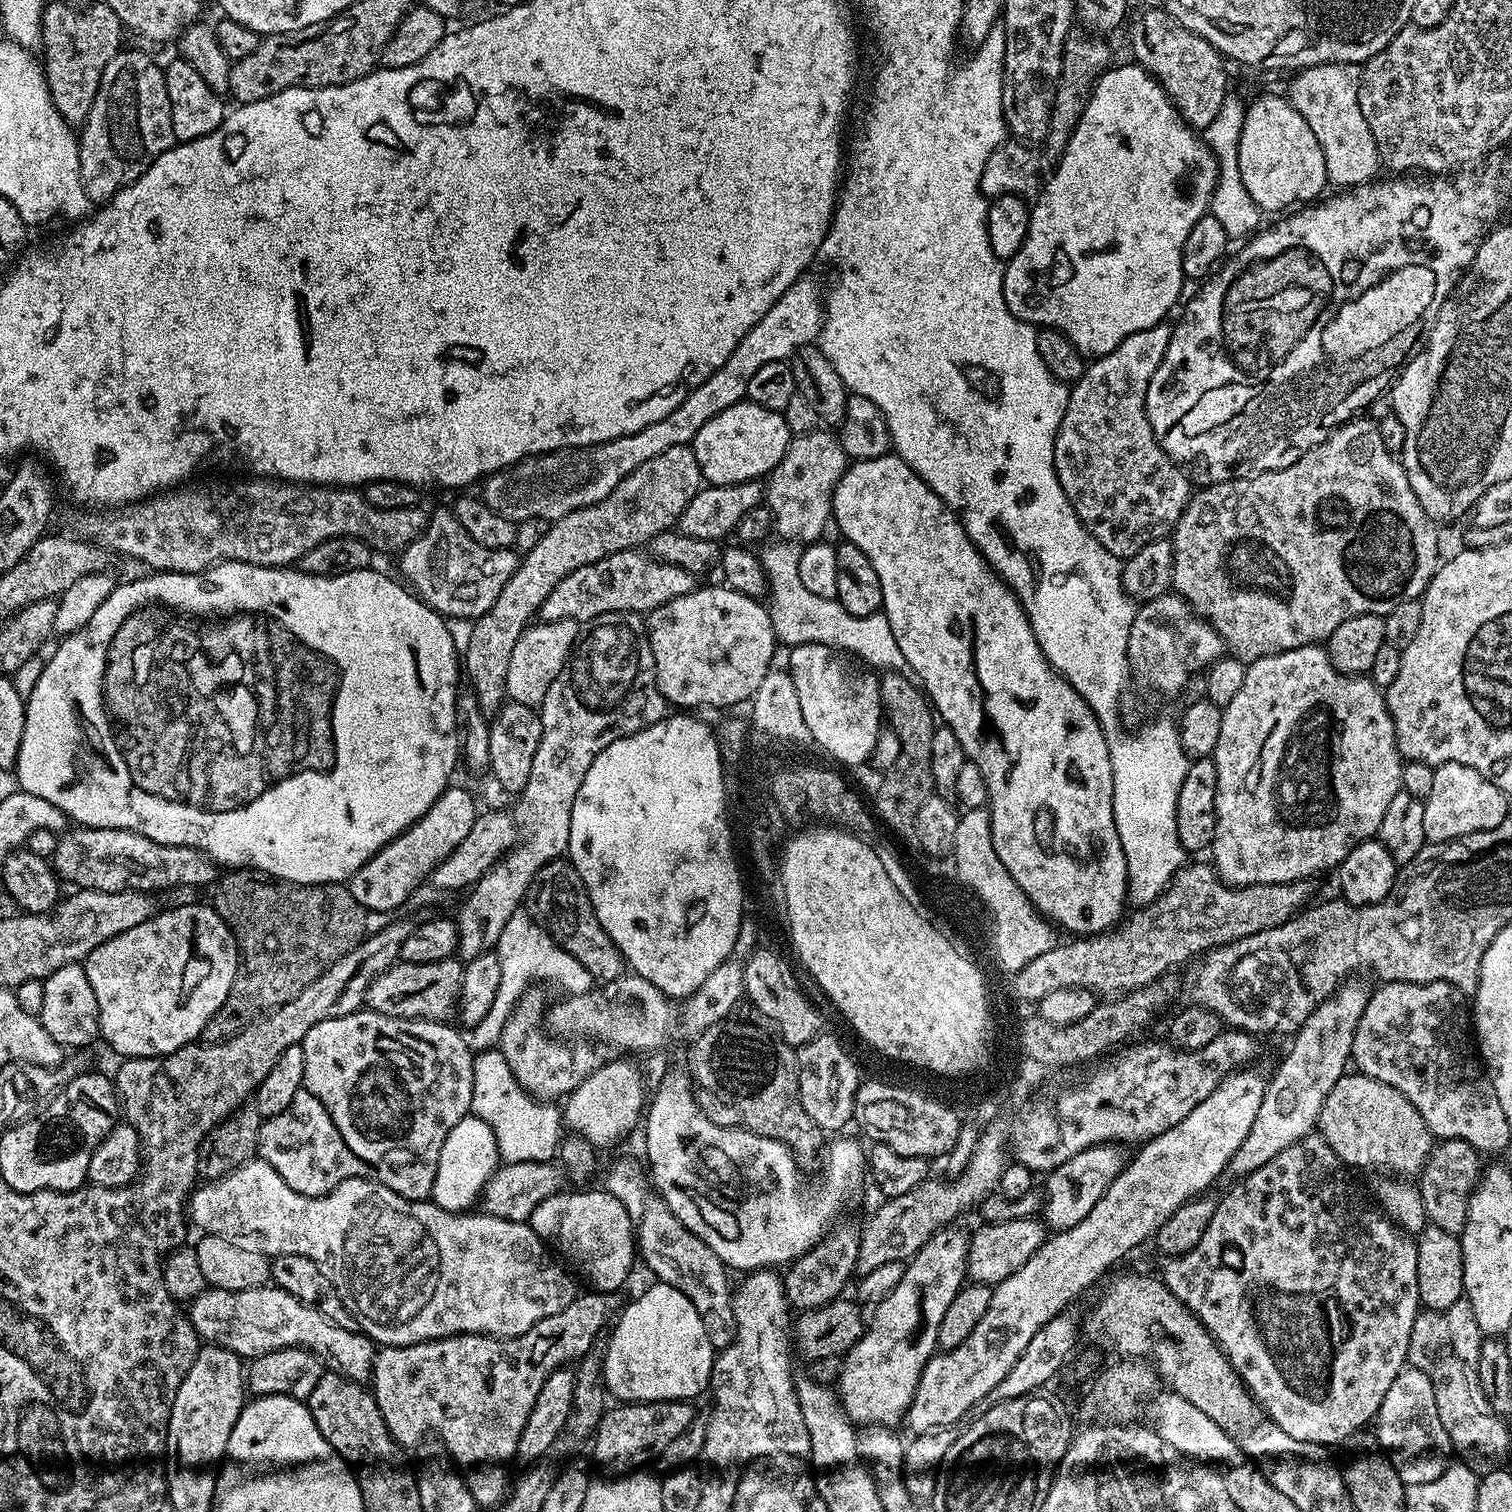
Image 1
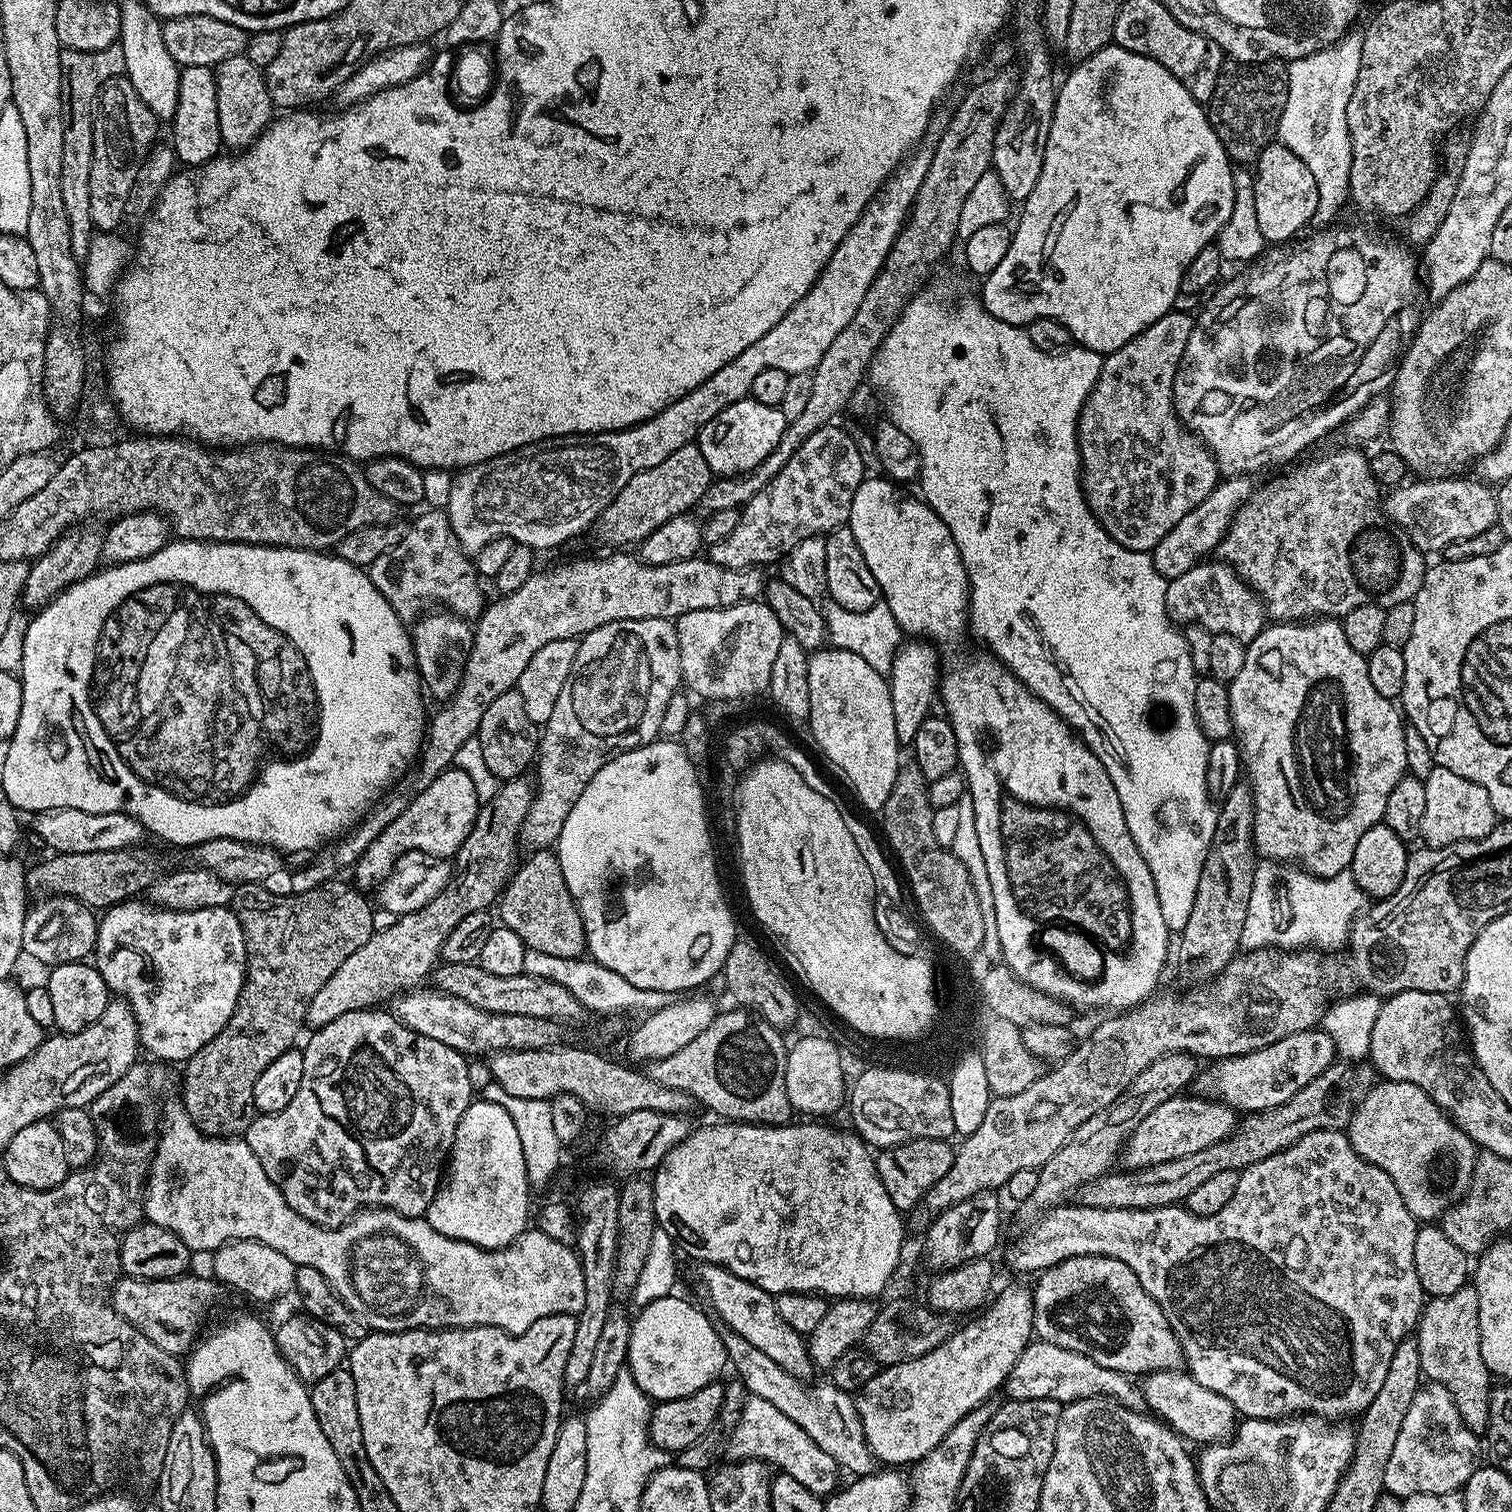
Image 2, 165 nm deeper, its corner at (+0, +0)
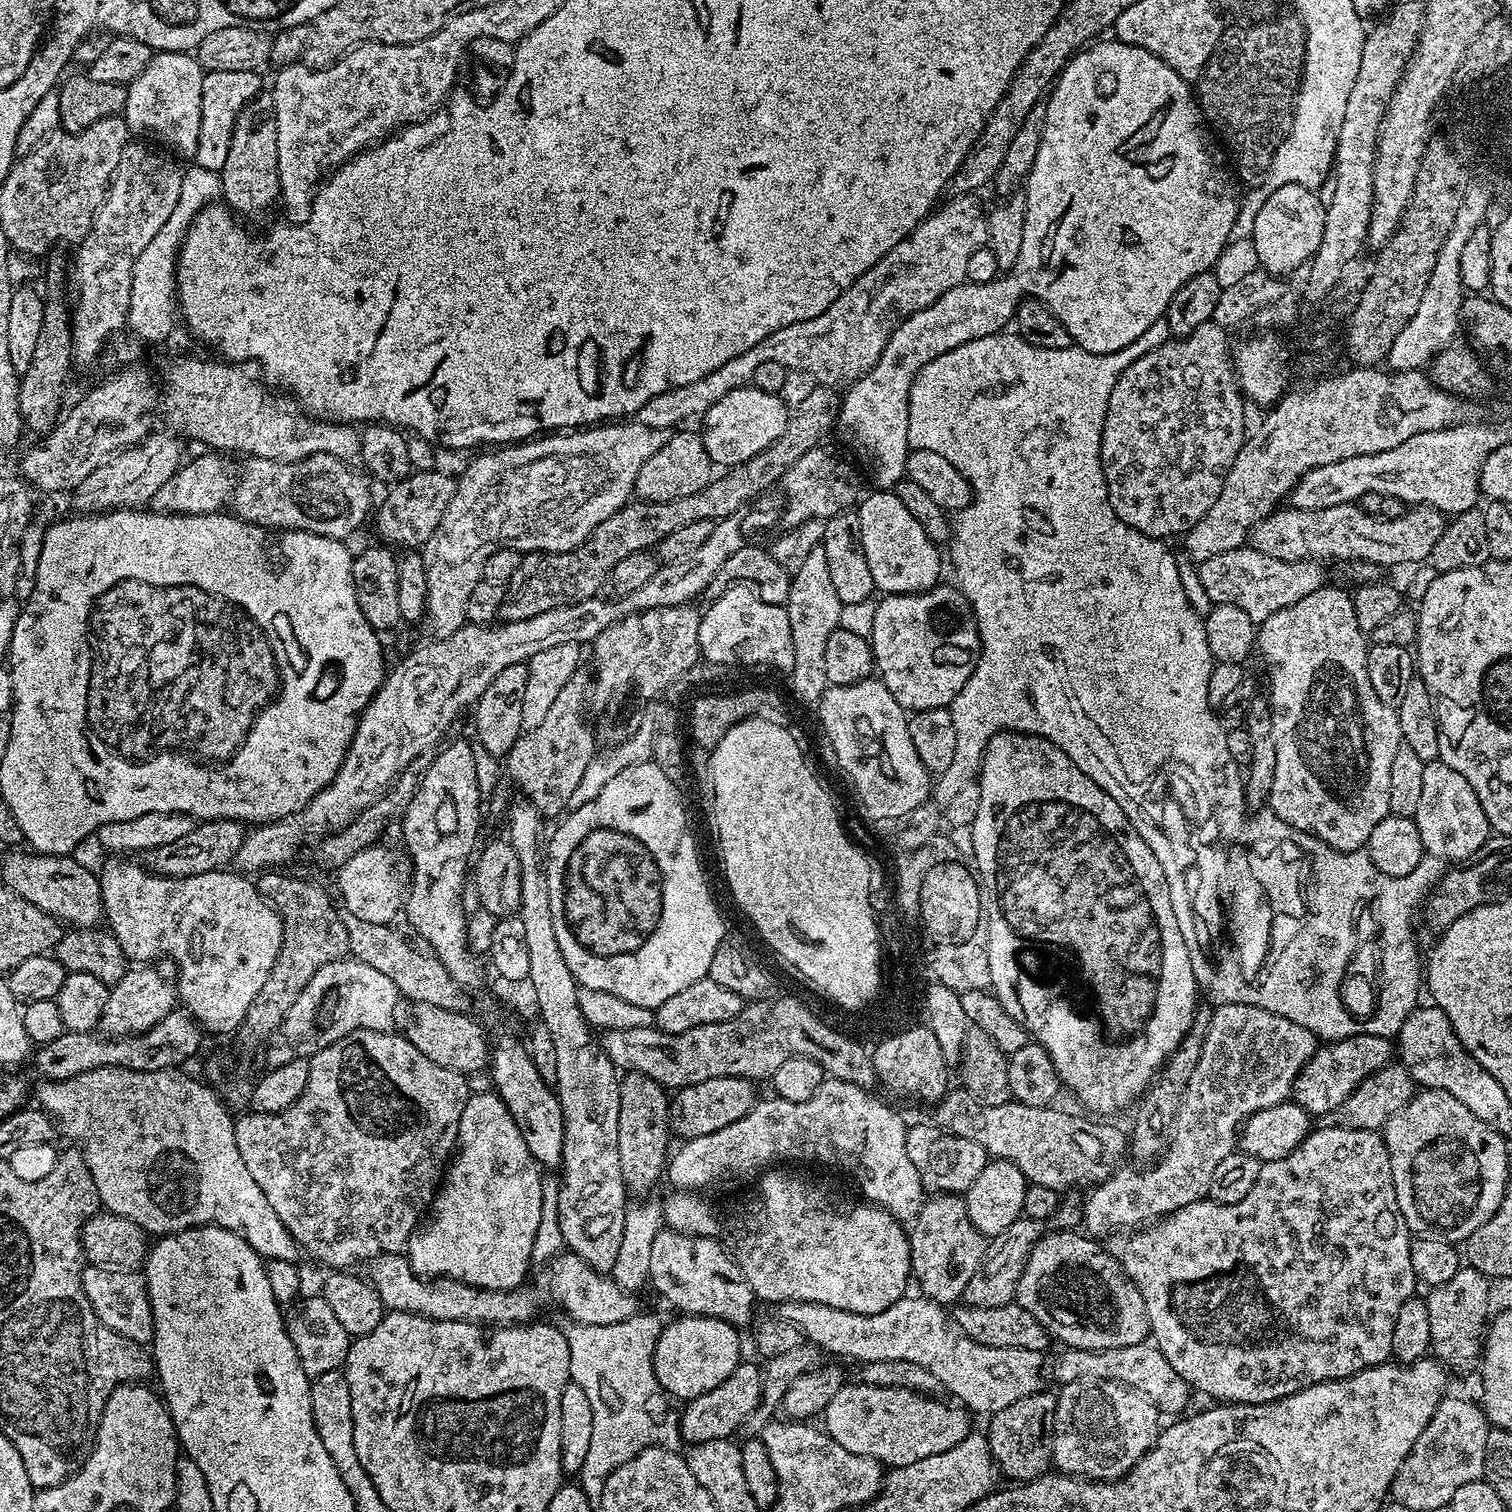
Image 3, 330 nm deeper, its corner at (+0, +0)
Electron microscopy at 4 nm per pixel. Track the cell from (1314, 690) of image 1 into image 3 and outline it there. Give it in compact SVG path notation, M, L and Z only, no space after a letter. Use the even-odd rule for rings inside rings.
M1331 586L1314 590L1314 594L1306 594L1306 598L1294 602L1294 606L1290 606L1286 610L1278 610L1278 614L1270 614L1270 618L1263 620L1258 628L1258 652L1264 655L1264 664L1268 667L1268 688L1272 691L1268 696L1267 703L1272 709L1274 720L1280 718L1280 722L1284 722L1284 726L1292 726L1292 764L1300 764L1300 768L1304 768L1304 772L1300 770L1300 774L1304 774L1304 776L1300 776L1300 774L1298 776L1282 776L1284 770L1278 772L1280 776L1278 776L1278 780L1274 780L1267 807L1272 810L1275 816L1282 818L1284 824L1289 824L1295 831L1314 834L1319 840L1326 842L1339 852L1361 851L1367 845L1374 826L1378 826L1378 822L1382 822L1382 818L1386 818L1390 814L1388 810L1390 806L1390 765L1394 763L1394 754L1398 754L1402 743L1399 722L1396 717L1397 709L1386 706L1386 702L1382 702L1382 698L1378 698L1378 694L1374 694L1374 686L1370 686L1370 674L1366 674L1366 658L1369 647L1366 634L1358 626L1358 618L1354 618L1354 602L1351 595L1347 591L1344 593L1342 589L1331 588Z

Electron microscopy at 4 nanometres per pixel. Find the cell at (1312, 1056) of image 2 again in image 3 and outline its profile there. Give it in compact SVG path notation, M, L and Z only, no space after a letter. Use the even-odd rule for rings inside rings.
M1358 1034L1347 1036L1345 1040L1334 1040L1317 1047L1316 1052L1306 1062L1298 1074L1294 1089L1294 1102L1305 1108L1313 1118L1327 1117L1334 1111L1366 1078L1380 1072L1386 1065L1393 1063L1394 1044L1387 1036Z

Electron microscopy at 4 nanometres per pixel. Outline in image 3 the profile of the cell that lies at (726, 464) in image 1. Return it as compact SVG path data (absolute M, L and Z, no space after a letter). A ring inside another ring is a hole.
M751 386L730 390L726 398L714 402L714 406L710 406L710 410L702 417L706 454L716 466L731 466L746 462L754 458L754 454L766 450L766 446L770 446L779 438L782 430L786 430L789 415L790 409L779 396L766 394Z

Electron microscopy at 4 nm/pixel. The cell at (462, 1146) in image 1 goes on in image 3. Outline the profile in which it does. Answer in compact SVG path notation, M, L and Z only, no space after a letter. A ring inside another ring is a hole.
M488 1090L488 1092L473 1091L469 1095L466 1106L462 1110L460 1133L456 1135L456 1142L454 1155L446 1168L446 1175L443 1177L426 1215L412 1231L412 1237L408 1239L406 1245L408 1264L414 1270L416 1276L460 1280L463 1284L469 1284L475 1288L510 1292L514 1288L521 1287L527 1281L524 1279L528 1276L528 1268L533 1267L534 1234L538 1234L538 1222L542 1222L542 1182L544 1176L542 1175L541 1165L537 1164L536 1159L530 1154L530 1150L526 1146L526 1138L522 1138L522 1130L518 1130L518 1122L514 1122L510 1110L502 1102L502 1098L492 1090Z

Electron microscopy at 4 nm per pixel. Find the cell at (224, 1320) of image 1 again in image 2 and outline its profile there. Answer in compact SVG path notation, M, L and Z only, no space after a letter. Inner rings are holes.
M185 1274L165 1280L140 1280L125 1275L112 1288L112 1305L116 1307L119 1316L130 1322L130 1326L146 1334L154 1346L162 1346L162 1350L172 1356L183 1357L197 1343L201 1335L200 1327L220 1296L220 1288L215 1279L207 1276L207 1280L204 1276L192 1275Z

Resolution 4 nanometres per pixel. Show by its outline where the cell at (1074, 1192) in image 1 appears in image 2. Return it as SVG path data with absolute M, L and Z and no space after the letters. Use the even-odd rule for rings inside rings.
M1181 1094L1162 1102L1158 1110L1150 1110L1138 1126L1128 1135L1122 1153L1123 1167L1128 1170L1158 1166L1162 1162L1174 1162L1174 1158L1186 1158L1186 1154L1198 1154L1214 1142L1222 1142L1238 1123L1236 1109L1218 1100L1209 1100L1199 1094Z

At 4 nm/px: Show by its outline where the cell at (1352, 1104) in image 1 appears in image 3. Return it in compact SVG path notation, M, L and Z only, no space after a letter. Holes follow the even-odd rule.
M1433 1088L1417 1091L1405 1108L1398 1110L1398 1114L1394 1114L1385 1122L1382 1135L1386 1150L1390 1154L1390 1170L1394 1178L1396 1201L1413 1233L1434 1236L1437 1240L1464 1242L1467 1241L1470 1234L1474 1234L1474 1230L1478 1230L1478 1226L1482 1226L1482 1222L1486 1222L1499 1210L1506 1190L1506 1178L1510 1175L1510 1168L1508 1168L1509 1141L1502 1134L1498 1134L1498 1130L1494 1130L1486 1122L1482 1122L1482 1118L1474 1118L1474 1114L1470 1114L1470 1110L1466 1110L1466 1106L1462 1106L1462 1102L1458 1102L1458 1098L1454 1098L1454 1094L1446 1094L1446 1090L1434 1090Z

